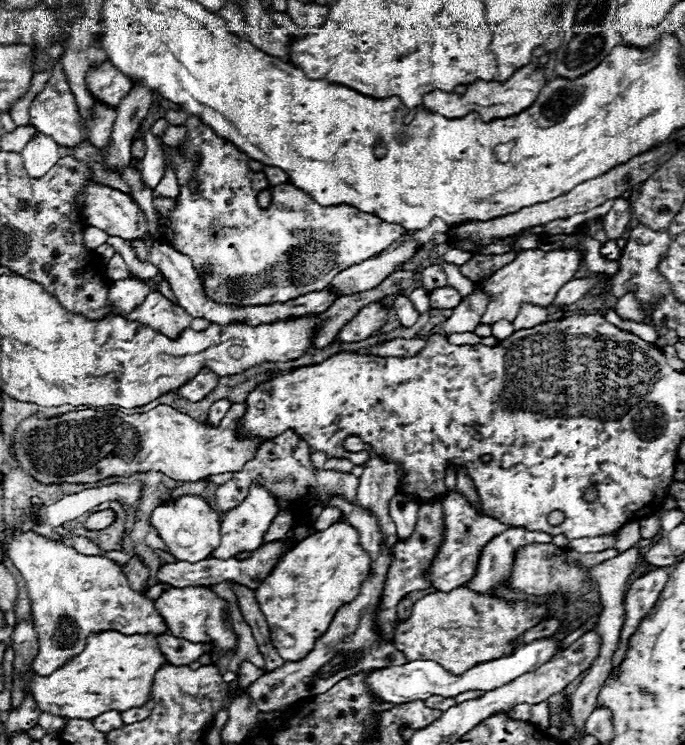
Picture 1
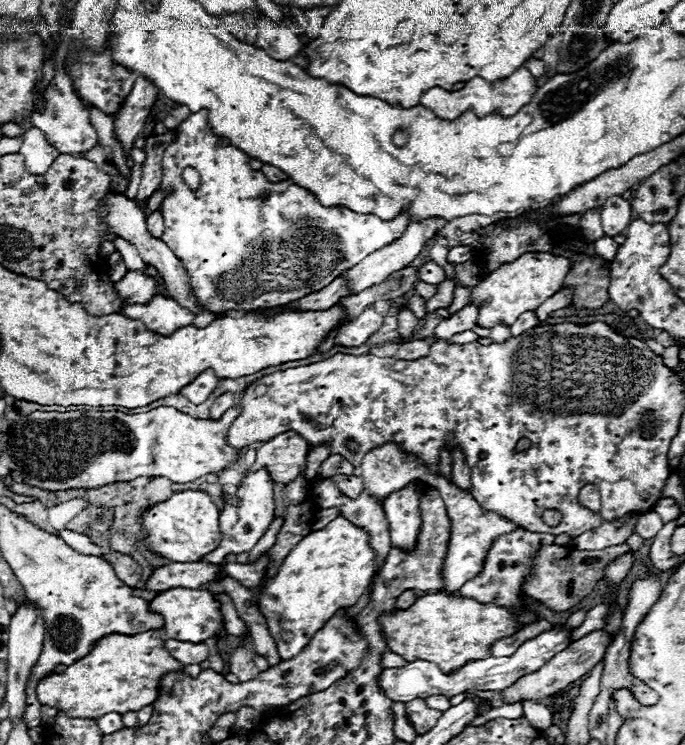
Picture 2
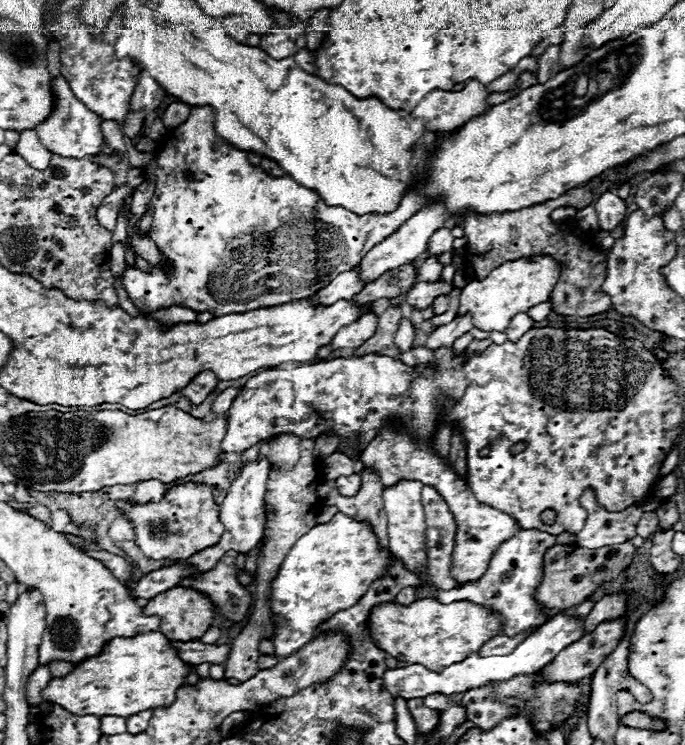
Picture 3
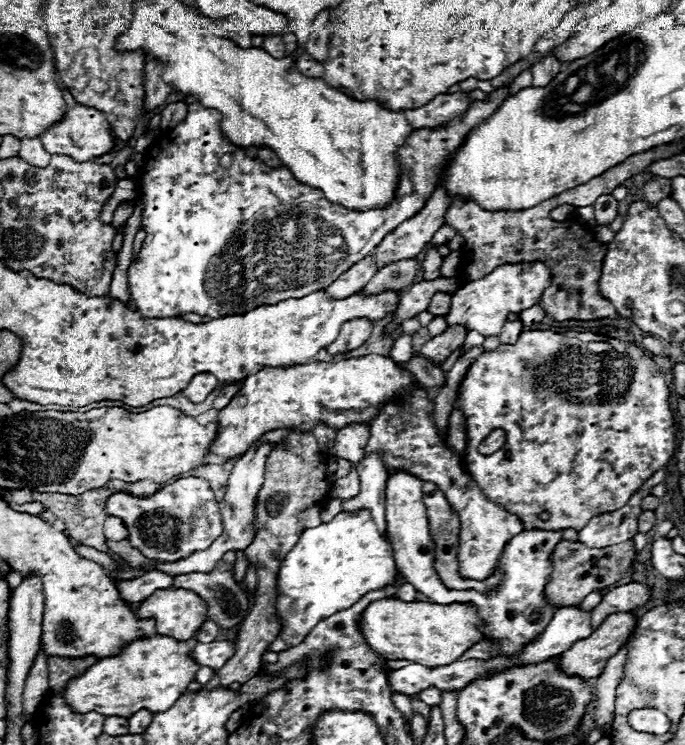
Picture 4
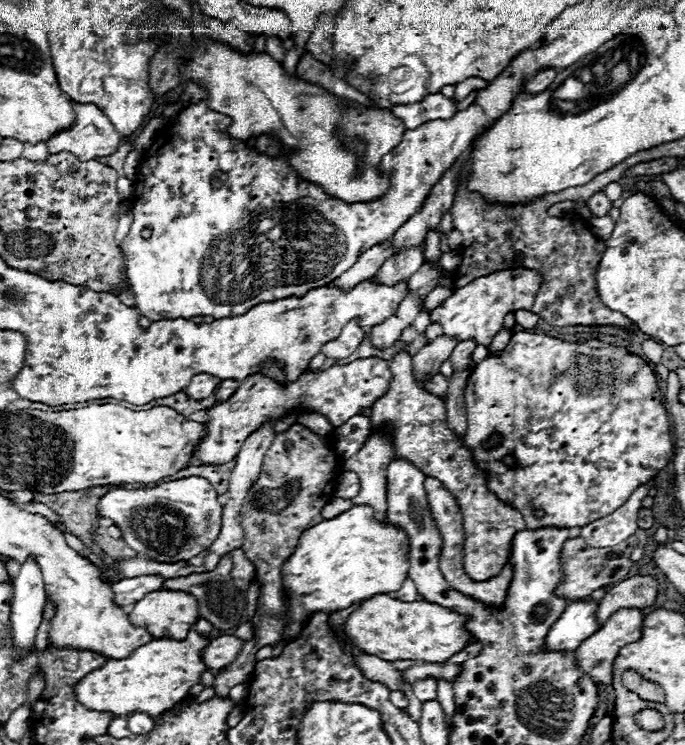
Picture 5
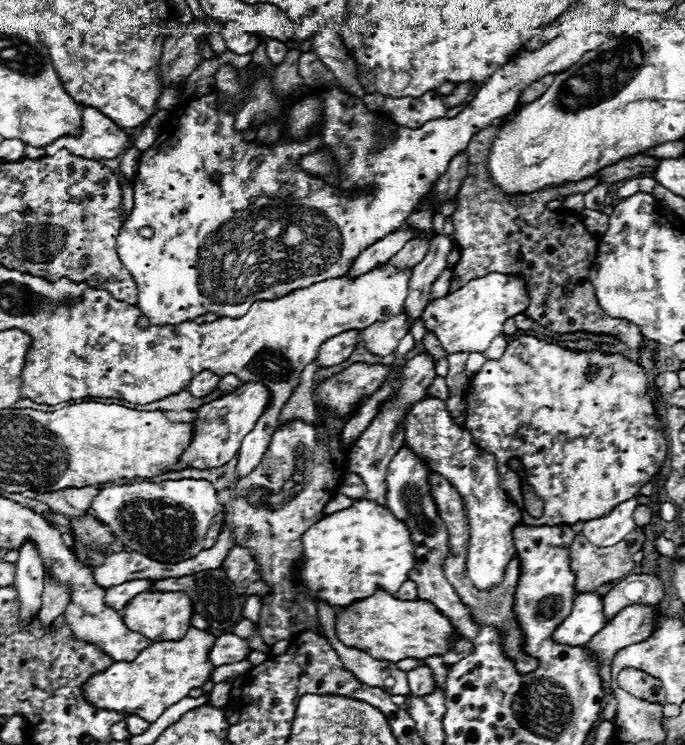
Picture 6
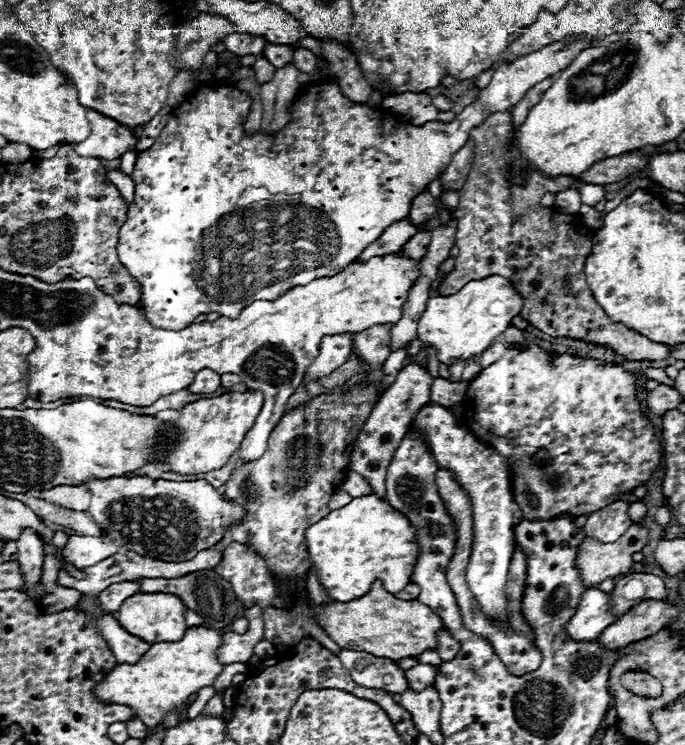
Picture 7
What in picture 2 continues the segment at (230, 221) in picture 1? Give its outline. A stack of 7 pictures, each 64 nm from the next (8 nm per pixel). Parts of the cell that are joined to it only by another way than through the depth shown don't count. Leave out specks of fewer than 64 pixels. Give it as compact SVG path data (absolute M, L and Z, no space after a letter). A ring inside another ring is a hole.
M208 110L190 114L178 126L178 138L168 144L162 158L162 188L172 188L162 200L160 212L164 218L164 234L160 240L184 262L190 276L194 296L212 312L228 310L260 310L284 306L312 290L322 290L340 272L356 266L372 250L380 250L392 244L408 226L406 214L394 220L380 220L374 214L356 214L344 206L322 206L308 190L300 190L292 180L278 184L268 182L260 170L252 170L242 150L236 150L226 138L212 132L208 124ZM192 166L200 174L200 188L192 192L182 180L182 170ZM268 194L264 200L262 196Z

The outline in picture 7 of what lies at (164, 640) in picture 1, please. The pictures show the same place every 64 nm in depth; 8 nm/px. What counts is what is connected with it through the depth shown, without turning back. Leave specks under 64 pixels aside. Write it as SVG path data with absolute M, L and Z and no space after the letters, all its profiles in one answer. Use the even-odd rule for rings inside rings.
M250 606L244 610L244 616L250 620L250 628L246 634L226 632L222 636L222 646L216 652L220 664L234 664L234 662L248 662L254 654L254 644L264 638L264 622L262 622L262 608Z

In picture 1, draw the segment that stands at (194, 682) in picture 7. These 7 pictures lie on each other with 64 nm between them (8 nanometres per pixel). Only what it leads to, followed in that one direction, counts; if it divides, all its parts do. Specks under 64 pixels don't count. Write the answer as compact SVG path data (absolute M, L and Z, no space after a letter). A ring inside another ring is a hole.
M116 630L94 632L86 638L84 650L70 658L50 676L38 676L32 670L22 674L24 694L32 694L40 712L50 712L62 718L92 720L108 710L124 712L142 706L152 696L152 680L156 670L166 662L156 646L156 636L120 634Z

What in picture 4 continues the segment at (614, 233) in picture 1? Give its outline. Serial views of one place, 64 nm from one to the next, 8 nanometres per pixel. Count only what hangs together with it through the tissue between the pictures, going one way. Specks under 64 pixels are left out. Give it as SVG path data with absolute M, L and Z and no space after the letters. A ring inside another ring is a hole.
M602 194L594 202L596 224L610 224L618 216L618 200L612 194Z

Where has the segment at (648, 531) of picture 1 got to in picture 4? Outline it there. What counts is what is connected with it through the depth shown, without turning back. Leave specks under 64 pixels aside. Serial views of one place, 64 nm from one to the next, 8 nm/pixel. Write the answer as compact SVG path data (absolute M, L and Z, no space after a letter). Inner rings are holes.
M644 510L638 518L638 532L646 534L648 530L652 530L656 526L656 514L652 510Z

